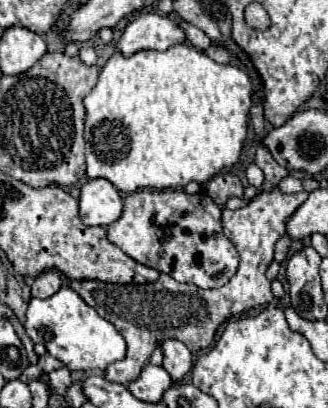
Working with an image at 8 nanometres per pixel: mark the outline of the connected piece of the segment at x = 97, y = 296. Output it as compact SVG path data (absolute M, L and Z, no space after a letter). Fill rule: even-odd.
M281 190L261 192L247 206L239 210L223 208L223 226L225 234L233 238L241 254L241 266L229 284L213 290L199 290L191 284L179 284L169 280L169 274L161 274L159 280L147 284L107 284L99 280L79 280L71 282L71 288L89 302L103 318L109 318L127 340L129 354L125 360L115 362L105 370L105 378L119 384L129 384L139 378L141 370L149 362L151 354L163 340L175 338L183 342L193 354L207 350L215 338L217 328L231 316L243 314L255 308L269 306L275 296L271 294L271 282L265 272L273 262L275 242L285 234L285 224L291 214L307 200L309 192L283 194ZM187 294L187 296L179 296Z

